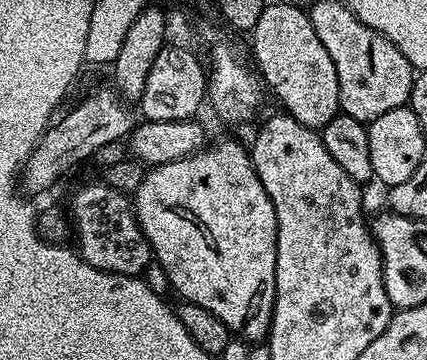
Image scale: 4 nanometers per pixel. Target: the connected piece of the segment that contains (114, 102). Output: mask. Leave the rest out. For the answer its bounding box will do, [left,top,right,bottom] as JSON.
[20,86,135,193]

